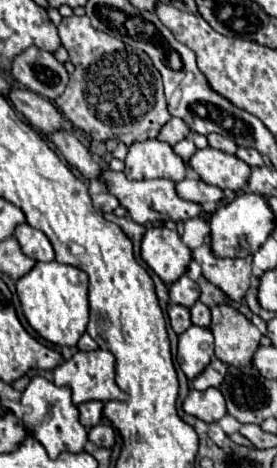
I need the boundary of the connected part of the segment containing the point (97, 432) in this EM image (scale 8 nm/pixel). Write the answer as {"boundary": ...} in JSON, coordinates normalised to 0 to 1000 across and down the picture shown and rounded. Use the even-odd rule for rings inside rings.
{"boundary":[[[361,904],[318,921],[318,942],[339,947],[347,955],[404,955],[419,942],[419,929],[412,929],[412,917],[397,908]]]}

